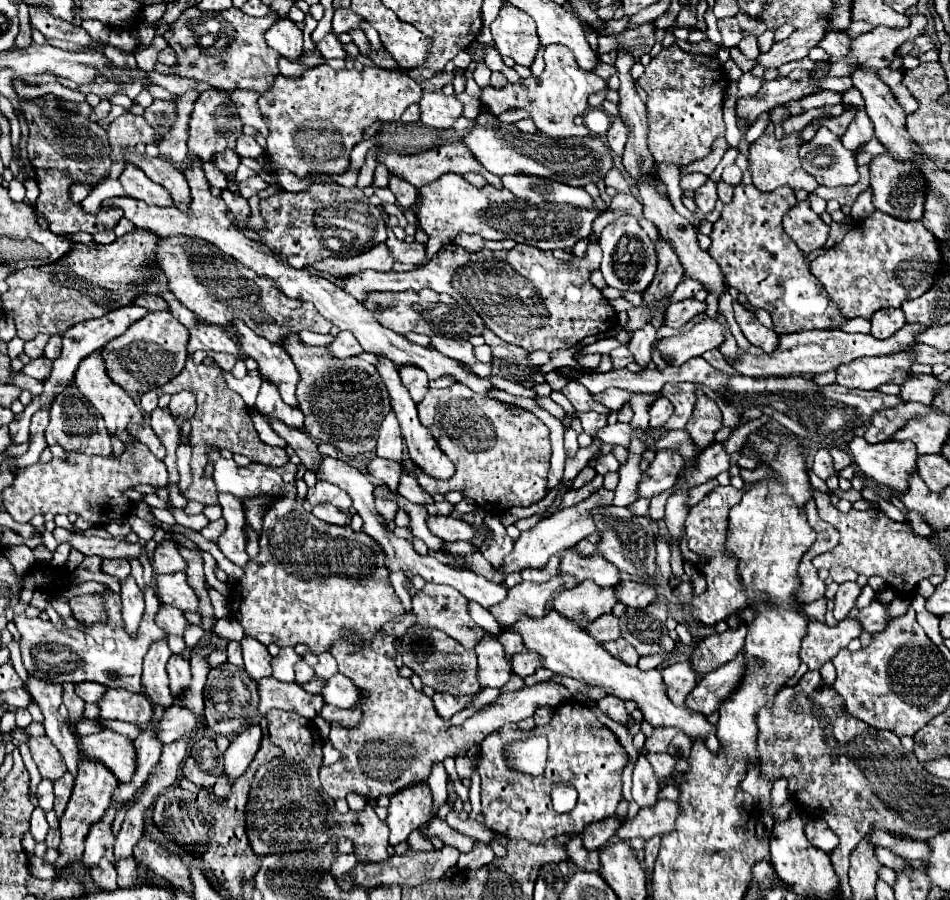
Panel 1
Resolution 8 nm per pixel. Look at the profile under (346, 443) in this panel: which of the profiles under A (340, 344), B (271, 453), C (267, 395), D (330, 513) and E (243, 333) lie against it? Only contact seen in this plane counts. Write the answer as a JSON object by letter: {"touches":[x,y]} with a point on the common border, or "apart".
{"A":{"touches":[337,357]},"B":"apart","C":{"touches":[303,415]},"D":"apart","E":{"touches":[297,371]}}

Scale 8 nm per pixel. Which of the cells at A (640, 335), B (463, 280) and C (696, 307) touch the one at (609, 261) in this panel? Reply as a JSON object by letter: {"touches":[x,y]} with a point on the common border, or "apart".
{"A":"apart","B":{"touches":[602,254]},"C":"apart"}

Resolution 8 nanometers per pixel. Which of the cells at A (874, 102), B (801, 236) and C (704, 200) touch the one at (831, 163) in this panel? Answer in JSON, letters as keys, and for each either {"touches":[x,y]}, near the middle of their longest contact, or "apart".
{"A":"apart","B":"apart","C":"apart"}

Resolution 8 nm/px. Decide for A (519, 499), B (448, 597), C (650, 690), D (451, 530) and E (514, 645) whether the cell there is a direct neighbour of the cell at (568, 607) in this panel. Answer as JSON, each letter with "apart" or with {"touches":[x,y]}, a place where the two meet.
{"A":"apart","B":"apart","C":{"touches":[563,615]},"D":"apart","E":"apart"}

